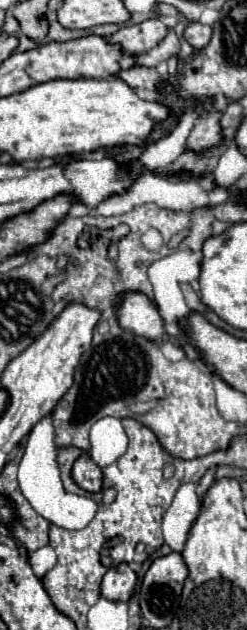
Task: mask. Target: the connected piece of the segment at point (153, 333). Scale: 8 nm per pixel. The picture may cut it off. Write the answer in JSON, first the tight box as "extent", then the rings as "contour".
{"extent":[117,293,169,341],"contour":[[[125,293],[123,303],[117,309],[119,323],[125,331],[147,337],[151,341],[165,341],[169,335],[165,333],[163,319],[153,301],[149,301],[143,293]]]}

